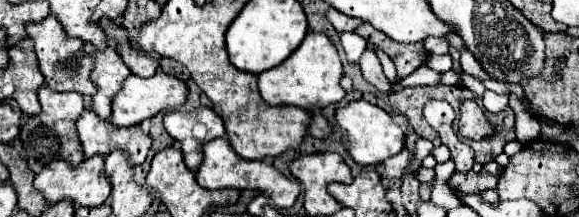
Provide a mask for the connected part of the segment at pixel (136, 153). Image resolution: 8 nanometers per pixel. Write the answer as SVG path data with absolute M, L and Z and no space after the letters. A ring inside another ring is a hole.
M84 109L78 119L78 135L84 149L84 157L110 155L114 149L124 149L130 153L132 165L140 165L152 145L152 137L142 133L138 125L116 127L108 119L100 119L92 109Z

